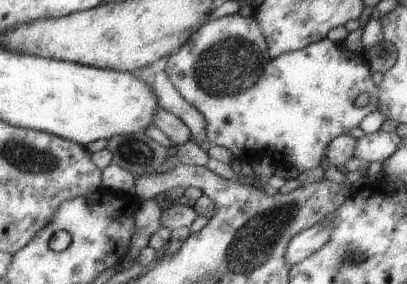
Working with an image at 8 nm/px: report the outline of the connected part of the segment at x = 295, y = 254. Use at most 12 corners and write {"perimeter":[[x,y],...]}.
{"perimeter":[[318,222],[289,241],[285,259],[301,263],[331,239],[331,227]]}

